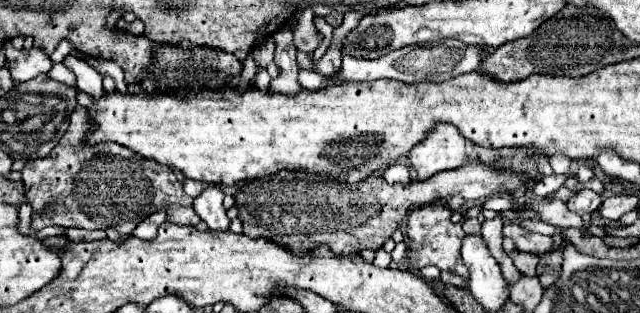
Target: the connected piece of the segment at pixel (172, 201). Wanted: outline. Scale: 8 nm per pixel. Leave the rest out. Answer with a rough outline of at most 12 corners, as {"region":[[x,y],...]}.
{"region":[[77,108],[21,172],[33,230],[197,226],[173,168],[85,144]]}

